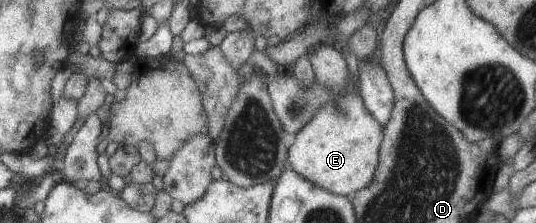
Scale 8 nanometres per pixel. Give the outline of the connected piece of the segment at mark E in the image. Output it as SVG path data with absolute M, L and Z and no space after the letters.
M357 90L325 103L295 134L295 141L287 149L287 163L292 171L317 188L337 196L350 197L353 192L367 188L373 180L382 128L365 110Z

